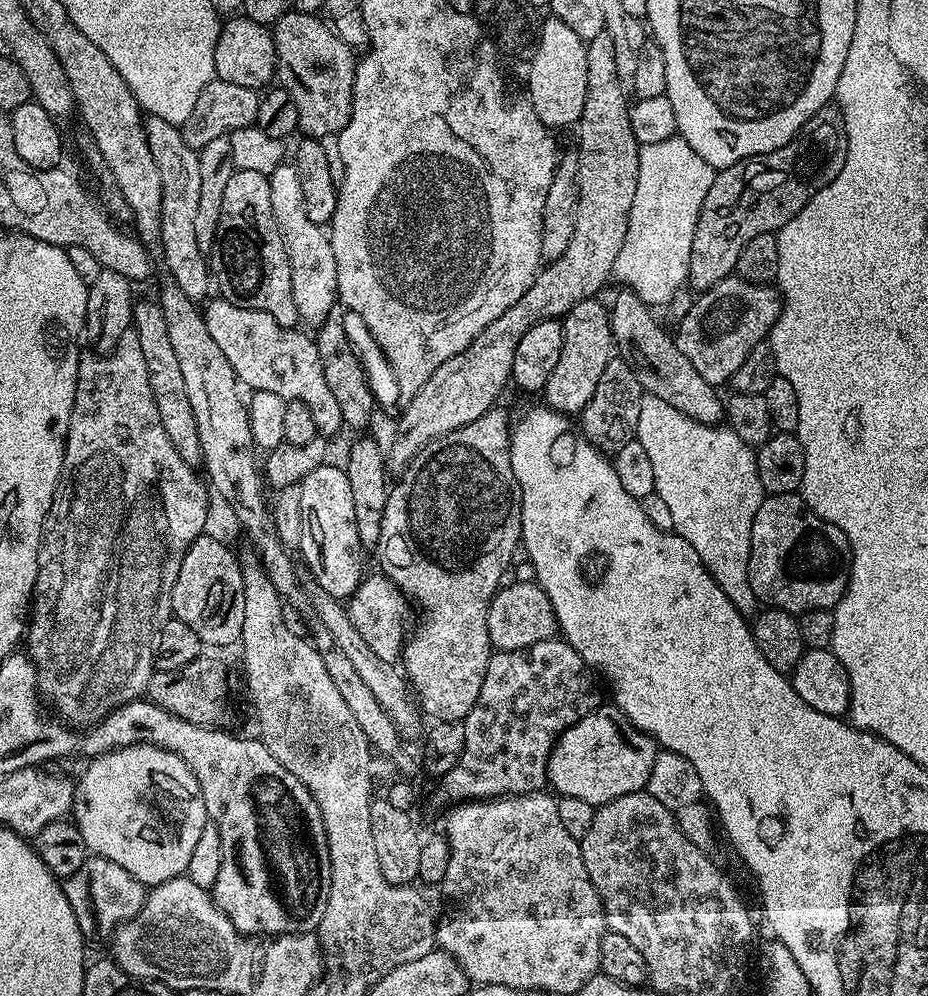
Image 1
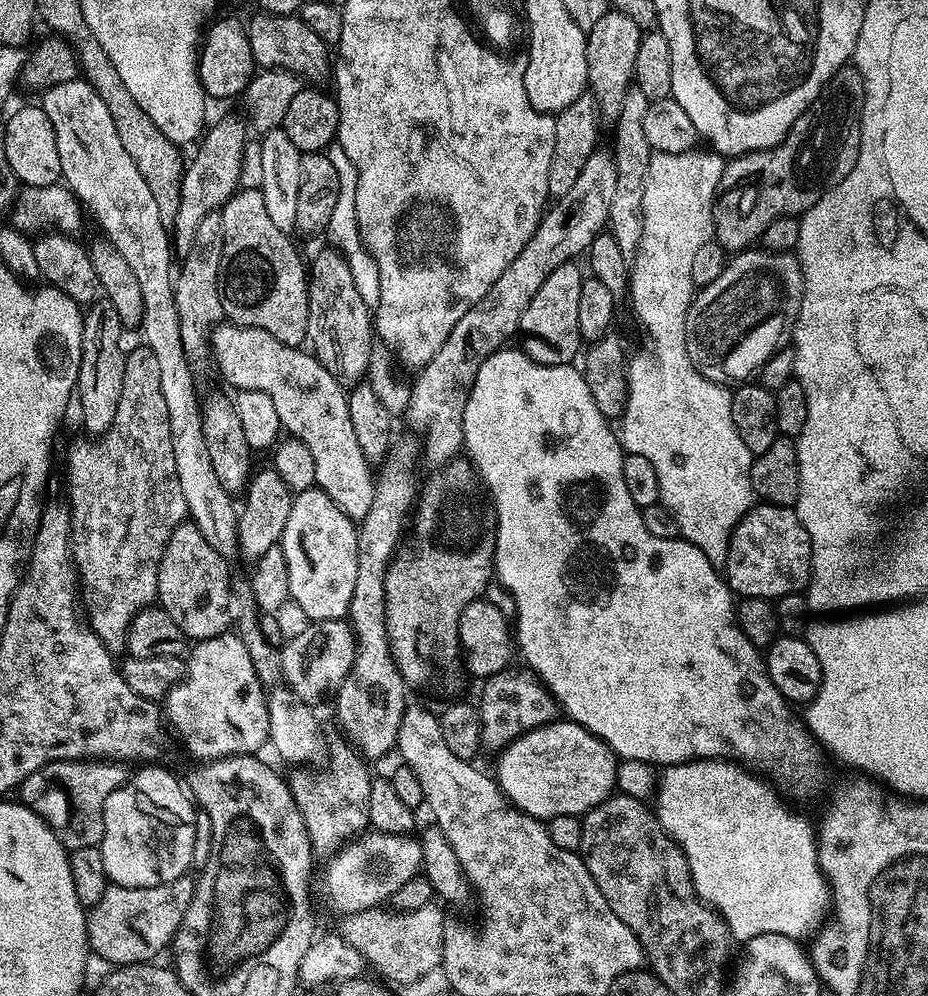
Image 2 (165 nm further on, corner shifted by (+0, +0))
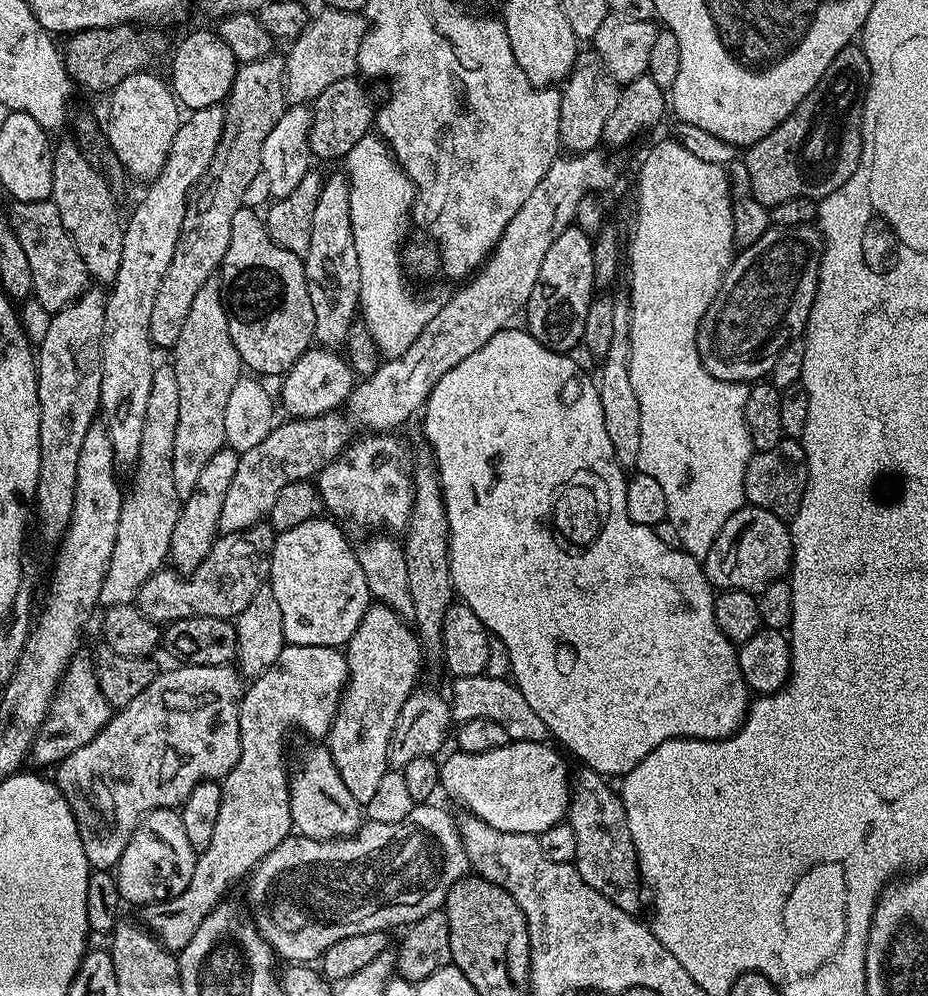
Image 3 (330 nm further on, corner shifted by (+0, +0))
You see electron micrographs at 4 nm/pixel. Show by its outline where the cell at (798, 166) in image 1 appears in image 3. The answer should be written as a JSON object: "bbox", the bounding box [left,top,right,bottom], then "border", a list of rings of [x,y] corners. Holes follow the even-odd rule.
{"bbox":[742,46,872,205],"border":[[[849,46],[834,58],[834,62],[830,62],[830,66],[826,66],[826,74],[822,74],[822,78],[818,82],[818,86],[814,90],[810,90],[810,94],[806,94],[806,98],[802,98],[802,102],[795,108],[789,116],[784,119],[774,130],[770,130],[770,134],[766,134],[766,138],[762,138],[758,142],[747,145],[745,154],[743,153],[742,162],[746,166],[746,170],[750,174],[750,186],[752,193],[758,202],[766,205],[777,204],[778,202],[786,202],[786,198],[798,198],[805,196],[811,200],[816,200],[821,196],[828,196],[834,190],[838,190],[838,186],[842,186],[852,175],[854,170],[858,170],[858,162],[862,154],[862,146],[864,145],[864,135],[862,134],[862,122],[864,121],[864,93],[868,91],[870,86],[870,78],[872,71],[870,70],[870,62],[866,62],[866,54],[864,49],[859,46]]]}

